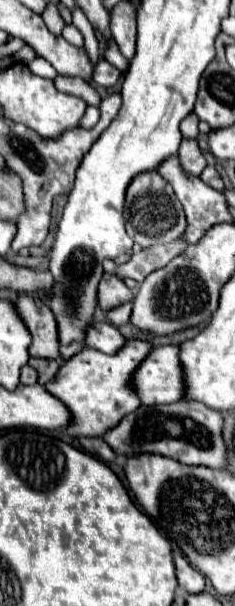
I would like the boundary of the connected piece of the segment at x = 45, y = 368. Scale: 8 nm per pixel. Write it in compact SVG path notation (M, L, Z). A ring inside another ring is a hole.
M30 357L28 365L32 365L38 371L38 383L40 385L46 385L46 381L50 381L60 367L60 363L54 359L36 359L36 357Z

